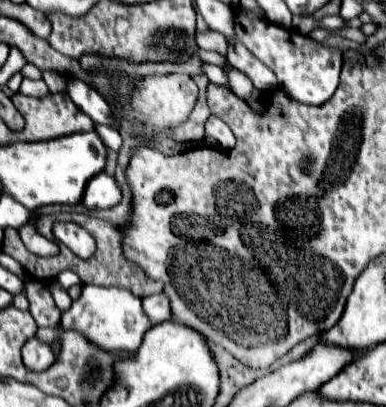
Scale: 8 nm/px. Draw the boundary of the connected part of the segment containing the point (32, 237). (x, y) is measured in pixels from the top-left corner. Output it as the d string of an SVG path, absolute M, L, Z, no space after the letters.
M29 219L23 227L17 229L21 235L21 241L25 243L25 247L35 255L41 257L54 256L59 253L59 247L56 242L50 241L39 234L35 229L35 219Z

